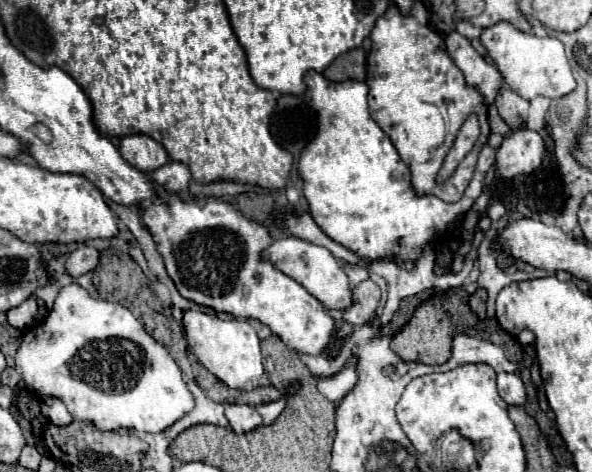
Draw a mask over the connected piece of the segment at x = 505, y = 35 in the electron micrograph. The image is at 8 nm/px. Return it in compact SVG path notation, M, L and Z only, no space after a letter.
M501 21L501 23L495 23L493 27L483 29L481 45L487 49L487 55L497 65L509 89L517 91L517 95L521 95L527 101L539 95L547 99L557 99L575 89L575 79L571 75L571 67L565 57L563 43L555 37L541 39L531 33L523 33L515 29L511 23Z

